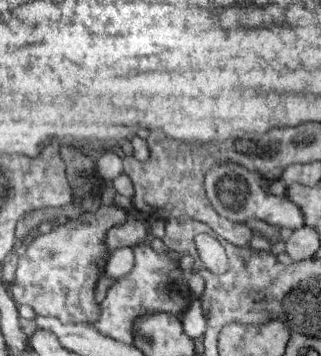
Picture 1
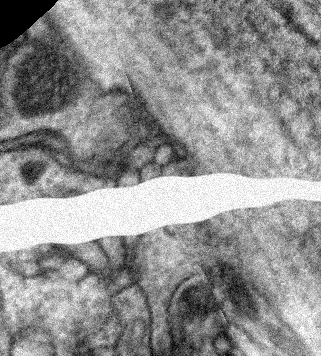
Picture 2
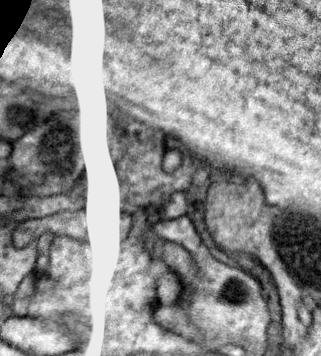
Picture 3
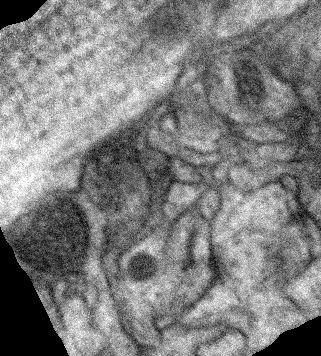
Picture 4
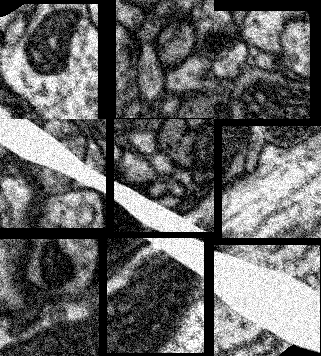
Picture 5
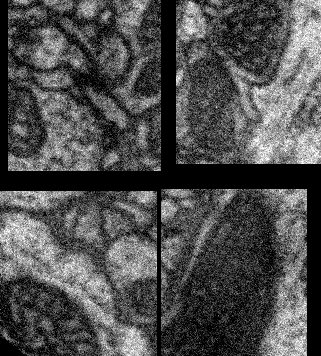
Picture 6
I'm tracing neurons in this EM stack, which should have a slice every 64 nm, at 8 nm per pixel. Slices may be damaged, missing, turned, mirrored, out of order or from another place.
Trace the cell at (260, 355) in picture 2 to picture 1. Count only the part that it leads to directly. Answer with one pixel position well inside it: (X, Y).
(307, 175)

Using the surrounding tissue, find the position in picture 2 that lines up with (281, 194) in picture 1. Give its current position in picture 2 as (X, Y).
(217, 349)

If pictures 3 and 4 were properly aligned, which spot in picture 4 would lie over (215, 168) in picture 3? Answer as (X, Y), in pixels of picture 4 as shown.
(127, 144)

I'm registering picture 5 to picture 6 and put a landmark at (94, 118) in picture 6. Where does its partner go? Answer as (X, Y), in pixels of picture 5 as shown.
(129, 78)

